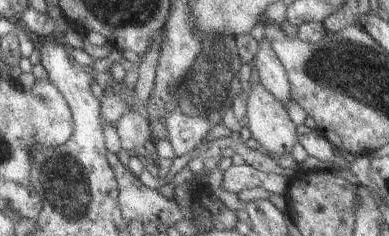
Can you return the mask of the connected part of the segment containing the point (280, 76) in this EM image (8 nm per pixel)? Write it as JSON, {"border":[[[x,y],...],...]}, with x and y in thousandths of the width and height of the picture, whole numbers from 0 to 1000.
{"border":[[[674,161],[663,178],[645,275],[658,288],[668,364],[681,373],[715,432],[725,436],[746,419],[735,301],[710,246],[710,229],[699,220],[699,195],[689,169]]]}

